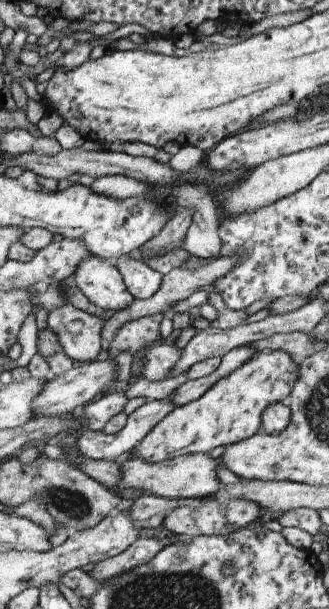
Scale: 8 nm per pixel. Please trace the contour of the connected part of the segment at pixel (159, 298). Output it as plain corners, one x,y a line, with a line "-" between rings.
240,255
217,258
210,263
200,266
194,271
188,271
181,268
171,269
163,276
161,286
159,287
159,290
153,294
153,296
146,299
135,299
127,308
124,308
122,311
115,312
113,316
106,321
102,330
103,346
109,350
110,340
113,338
113,335
123,326
123,324
130,320
154,314
163,314
167,316
167,312
169,312
170,308
177,301
182,301
184,298
191,296
191,294
195,291
198,291
201,286
207,286
207,284
212,285
218,278
225,276
227,272
236,265
237,259
240,259

